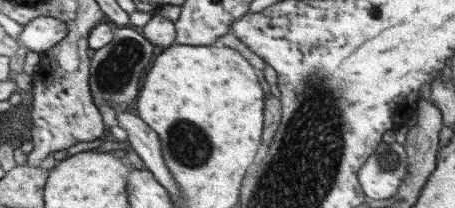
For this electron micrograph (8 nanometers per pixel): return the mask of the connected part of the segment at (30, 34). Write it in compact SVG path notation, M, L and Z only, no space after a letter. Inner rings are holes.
M42 16L25 27L20 40L35 52L51 52L59 42L63 42L69 34L67 22L54 16Z

